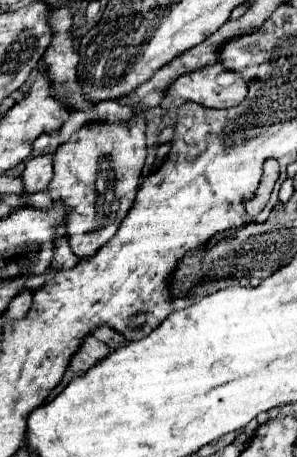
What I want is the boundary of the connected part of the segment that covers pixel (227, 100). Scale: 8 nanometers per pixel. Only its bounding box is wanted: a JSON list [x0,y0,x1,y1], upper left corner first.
[164,64,246,108]

